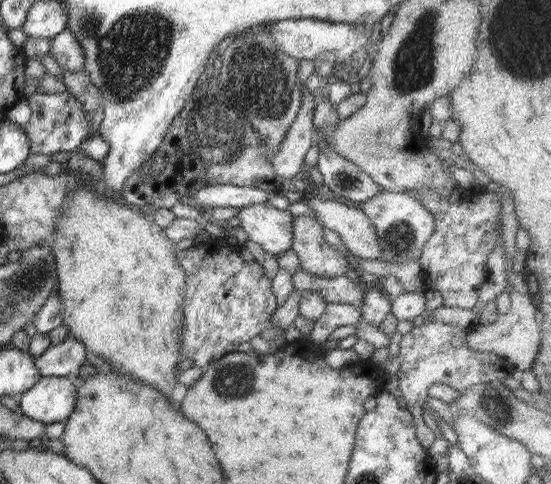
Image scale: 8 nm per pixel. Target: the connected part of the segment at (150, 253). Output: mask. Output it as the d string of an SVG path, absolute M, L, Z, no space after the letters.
M80 184L80 188L72 190L68 187L66 198L61 207L61 216L58 218L58 225L56 226L55 238L52 240L50 246L55 256L55 264L57 270L58 284L57 289L60 292L60 301L63 307L63 325L69 328L69 337L76 338L79 342L86 346L86 351L91 355L103 358L104 367L120 374L121 376L134 376L141 380L141 383L153 387L159 391L161 395L165 396L167 400L171 401L175 407L179 408L179 403L171 400L171 393L177 386L178 373L181 371L177 368L177 364L182 361L183 356L181 350L182 345L182 331L183 325L183 301L186 292L186 274L185 270L179 265L177 261L177 246L167 235L166 232L155 223L155 221L146 220L143 217L143 212L139 211L137 207L129 205L123 198L113 193L106 193L110 197L109 201L97 199L93 192L93 185L84 186Z

